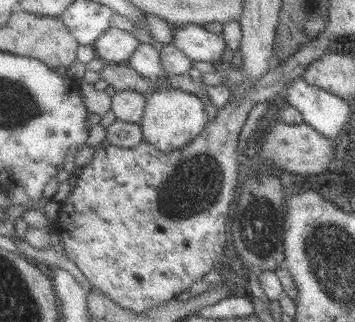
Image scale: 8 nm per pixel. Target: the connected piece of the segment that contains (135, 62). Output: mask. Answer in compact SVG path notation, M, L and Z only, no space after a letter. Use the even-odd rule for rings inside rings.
M140 43L138 50L133 54L133 57L126 63L133 69L136 69L140 74L156 83L156 89L161 90L167 87L167 74L164 71L160 55L162 50L155 49L153 45ZM165 79L165 84L162 81Z

